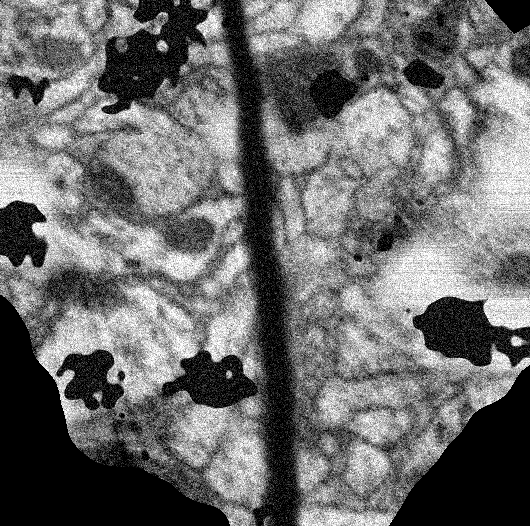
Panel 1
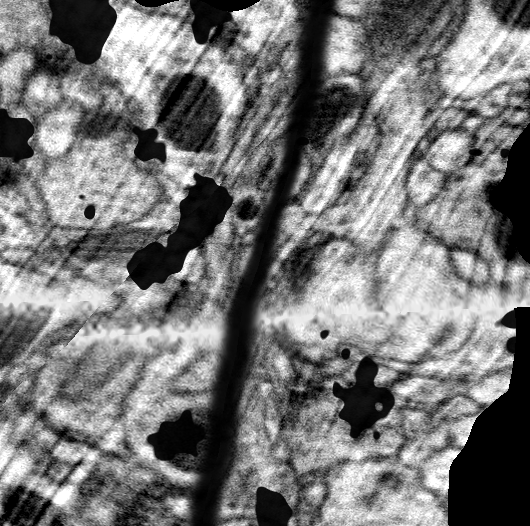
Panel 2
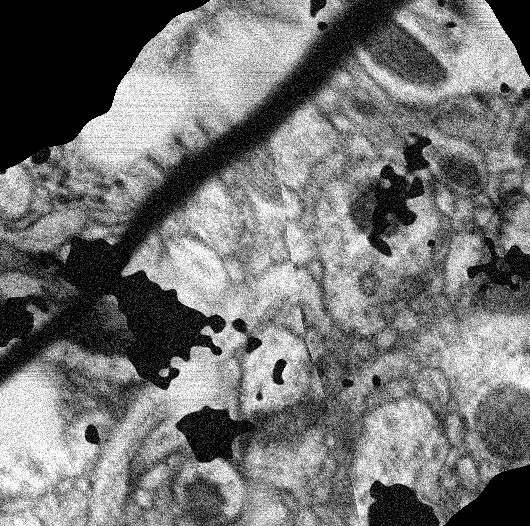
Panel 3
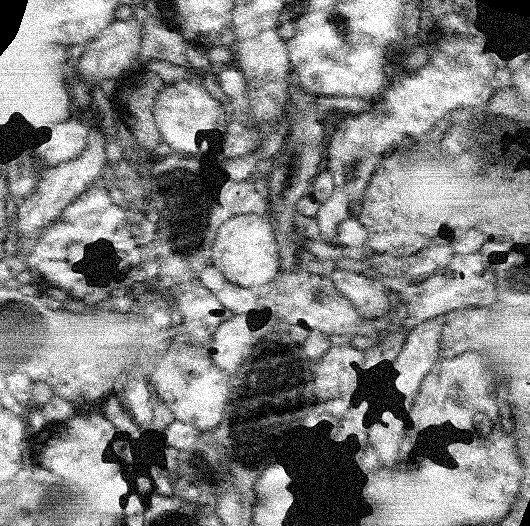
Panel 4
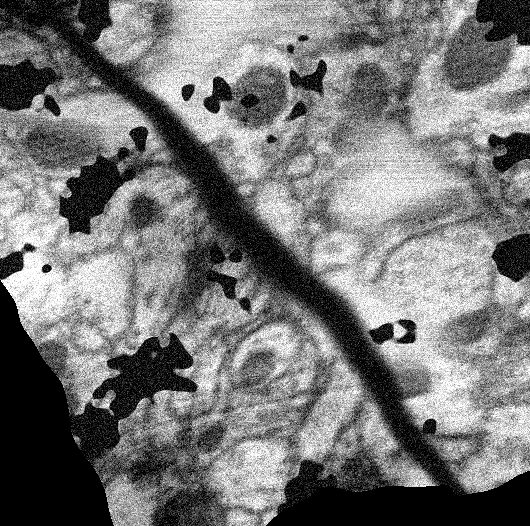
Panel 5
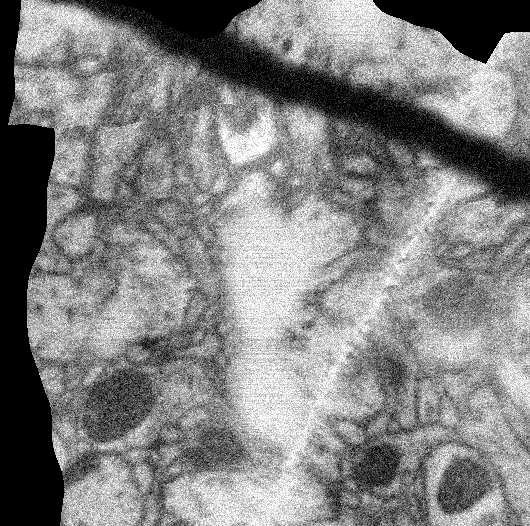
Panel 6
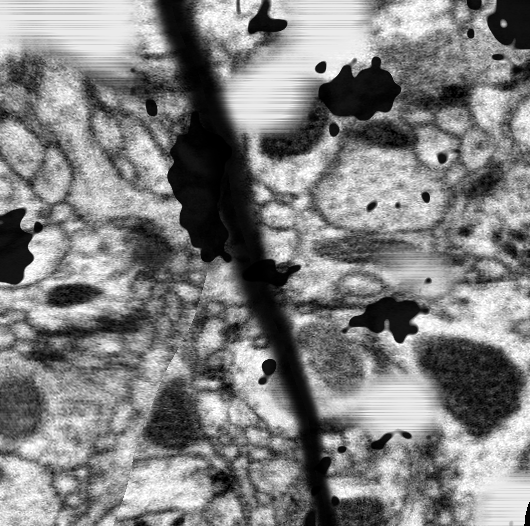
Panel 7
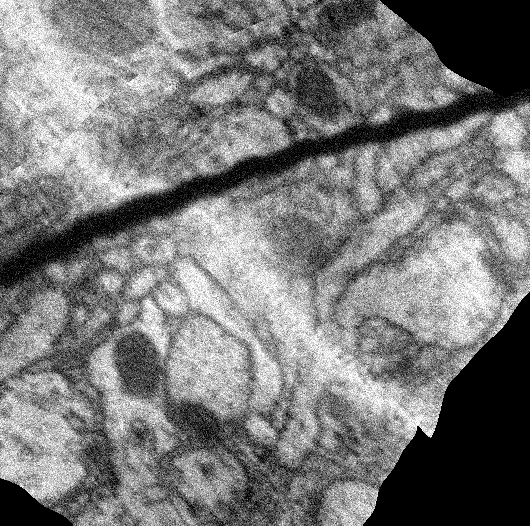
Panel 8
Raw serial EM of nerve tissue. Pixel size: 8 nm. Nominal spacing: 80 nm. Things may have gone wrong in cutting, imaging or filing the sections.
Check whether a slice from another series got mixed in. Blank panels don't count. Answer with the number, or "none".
none

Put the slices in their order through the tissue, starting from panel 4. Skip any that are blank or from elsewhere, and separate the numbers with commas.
4, 1, 8, 6, 3, 5, 7, 2

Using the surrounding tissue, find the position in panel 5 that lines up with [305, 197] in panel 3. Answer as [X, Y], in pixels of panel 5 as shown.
[298, 143]

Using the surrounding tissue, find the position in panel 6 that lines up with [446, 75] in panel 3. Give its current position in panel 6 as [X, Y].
[444, 509]

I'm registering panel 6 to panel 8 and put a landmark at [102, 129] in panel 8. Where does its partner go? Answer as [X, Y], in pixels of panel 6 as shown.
[189, 342]

